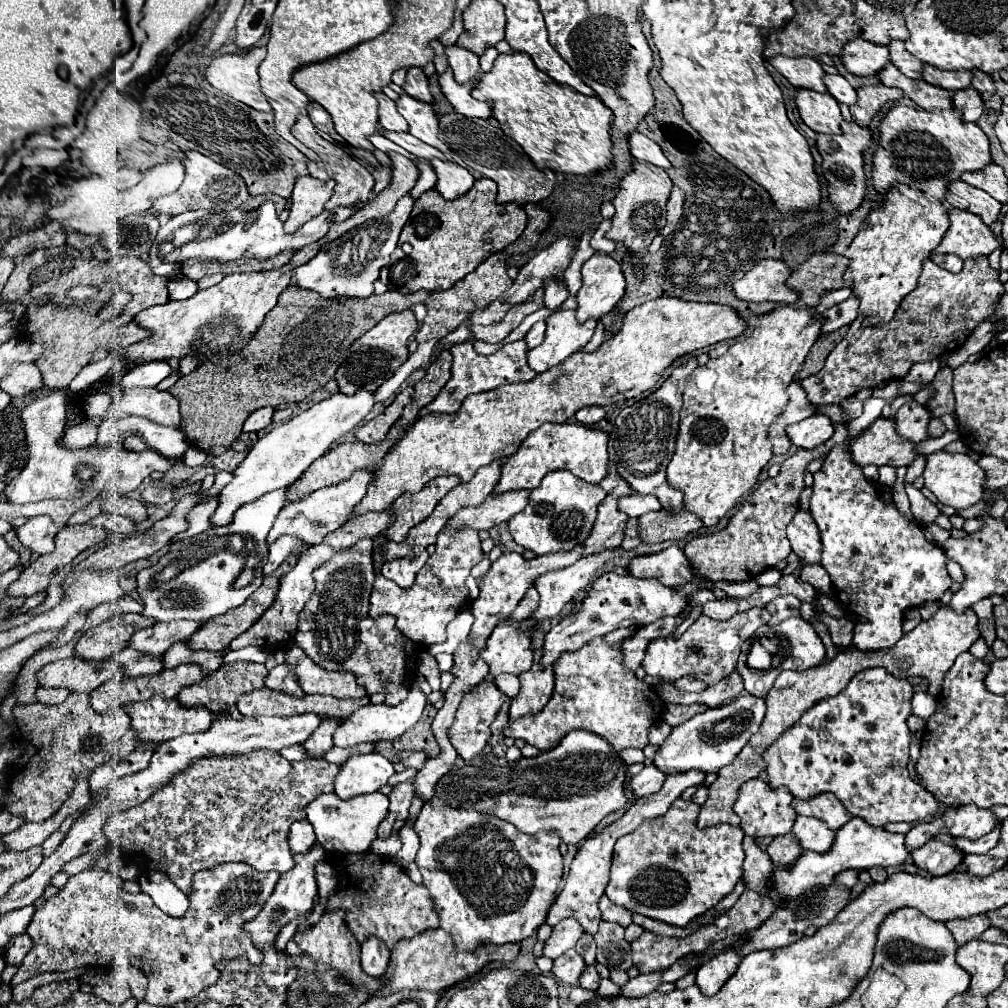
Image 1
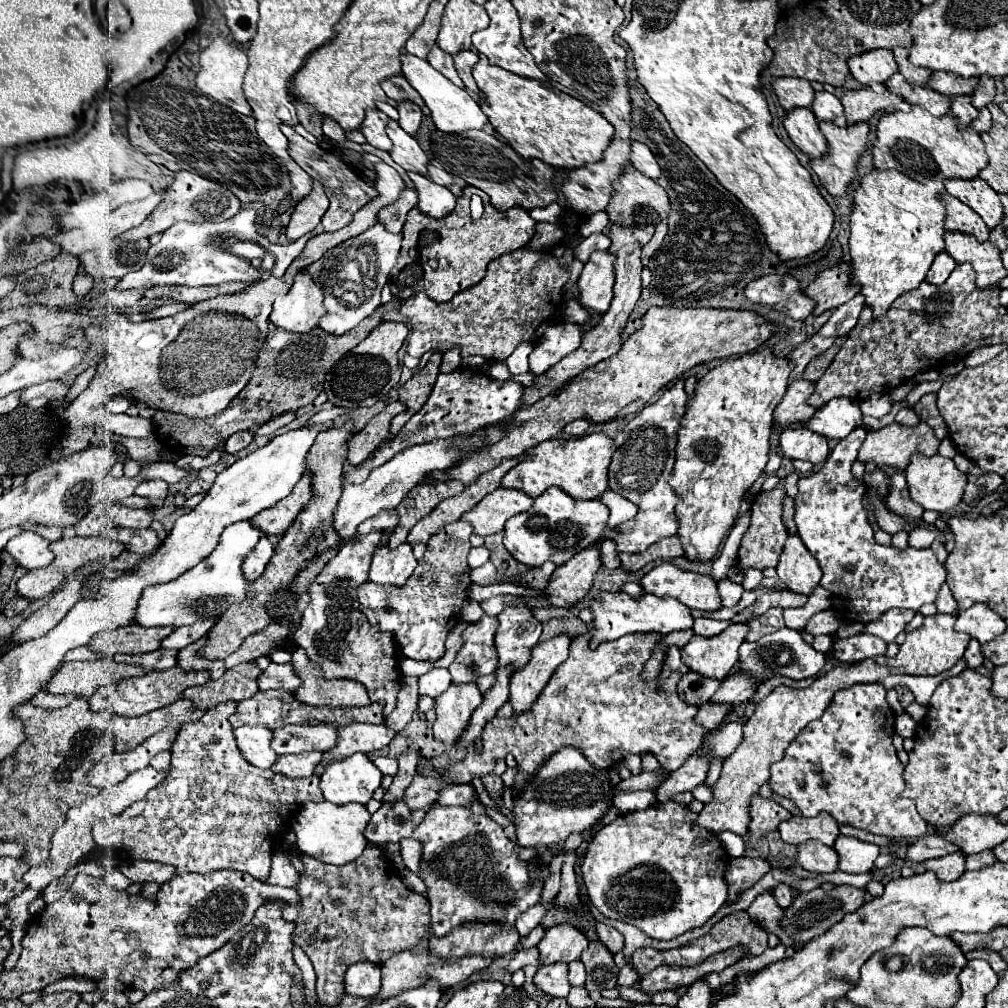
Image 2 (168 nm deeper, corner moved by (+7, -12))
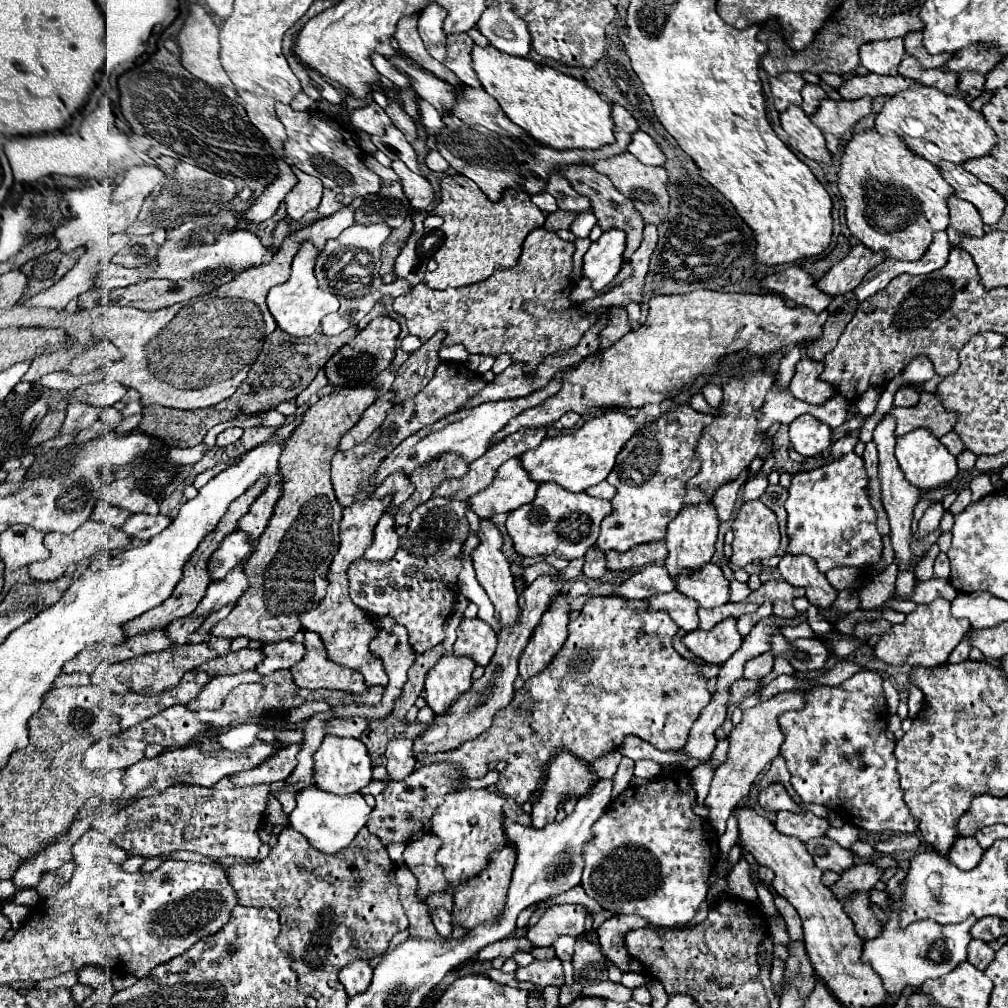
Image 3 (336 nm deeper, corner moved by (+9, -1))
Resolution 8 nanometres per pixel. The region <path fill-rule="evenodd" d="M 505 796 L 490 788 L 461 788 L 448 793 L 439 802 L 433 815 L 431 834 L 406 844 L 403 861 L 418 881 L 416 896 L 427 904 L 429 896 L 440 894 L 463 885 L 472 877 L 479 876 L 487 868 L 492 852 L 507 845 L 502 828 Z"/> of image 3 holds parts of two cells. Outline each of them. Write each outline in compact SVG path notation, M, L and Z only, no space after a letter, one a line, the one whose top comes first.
M461 788L448 793L439 802L438 810L433 815L431 834L441 839L435 859L444 869L450 890L479 876L487 868L491 853L507 845L507 837L501 824L504 802L505 796L491 791L490 788Z
M433 834L423 835L421 839L406 844L403 861L418 881L416 896L427 904L429 896L450 891L445 880L444 869L436 862L436 852L440 849L441 839Z

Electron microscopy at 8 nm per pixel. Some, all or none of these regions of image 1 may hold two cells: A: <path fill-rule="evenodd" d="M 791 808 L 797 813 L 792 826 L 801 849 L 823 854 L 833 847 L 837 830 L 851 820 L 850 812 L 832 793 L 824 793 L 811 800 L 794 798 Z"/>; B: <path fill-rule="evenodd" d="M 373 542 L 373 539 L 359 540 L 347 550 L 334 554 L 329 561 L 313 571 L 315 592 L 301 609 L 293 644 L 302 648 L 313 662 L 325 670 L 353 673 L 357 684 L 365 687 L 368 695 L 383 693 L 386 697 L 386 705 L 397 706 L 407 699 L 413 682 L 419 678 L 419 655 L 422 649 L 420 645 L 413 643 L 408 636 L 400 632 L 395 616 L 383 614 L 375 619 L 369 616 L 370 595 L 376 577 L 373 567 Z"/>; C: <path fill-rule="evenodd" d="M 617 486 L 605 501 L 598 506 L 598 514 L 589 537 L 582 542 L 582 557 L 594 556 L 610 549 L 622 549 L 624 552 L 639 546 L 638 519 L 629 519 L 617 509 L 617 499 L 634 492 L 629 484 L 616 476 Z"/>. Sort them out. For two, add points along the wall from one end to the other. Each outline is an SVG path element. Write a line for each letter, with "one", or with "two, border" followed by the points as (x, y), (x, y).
A: two, border (797, 815), (817, 817), (824, 821), (833, 833)
B: one
C: two, border (629, 519), (621, 534), (620, 548)

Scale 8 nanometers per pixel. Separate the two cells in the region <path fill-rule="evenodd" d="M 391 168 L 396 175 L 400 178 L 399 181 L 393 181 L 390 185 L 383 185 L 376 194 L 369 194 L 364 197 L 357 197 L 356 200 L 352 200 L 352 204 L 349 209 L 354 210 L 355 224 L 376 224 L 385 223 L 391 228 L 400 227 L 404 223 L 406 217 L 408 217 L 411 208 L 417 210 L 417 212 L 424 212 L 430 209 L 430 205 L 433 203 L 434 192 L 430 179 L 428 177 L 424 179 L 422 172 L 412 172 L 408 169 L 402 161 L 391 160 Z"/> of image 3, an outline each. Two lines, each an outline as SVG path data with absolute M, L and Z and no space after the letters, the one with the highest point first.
M391 160L391 168L400 178L399 182L402 184L404 195L407 197L411 208L417 212L429 210L433 199L435 199L432 185L429 182L430 179L428 177L424 179L420 175L422 173L420 171L412 172L399 160Z
M393 181L390 185L381 184L376 194L352 200L349 209L354 210L355 224L385 223L391 228L397 228L408 217L411 205L404 195L402 184Z

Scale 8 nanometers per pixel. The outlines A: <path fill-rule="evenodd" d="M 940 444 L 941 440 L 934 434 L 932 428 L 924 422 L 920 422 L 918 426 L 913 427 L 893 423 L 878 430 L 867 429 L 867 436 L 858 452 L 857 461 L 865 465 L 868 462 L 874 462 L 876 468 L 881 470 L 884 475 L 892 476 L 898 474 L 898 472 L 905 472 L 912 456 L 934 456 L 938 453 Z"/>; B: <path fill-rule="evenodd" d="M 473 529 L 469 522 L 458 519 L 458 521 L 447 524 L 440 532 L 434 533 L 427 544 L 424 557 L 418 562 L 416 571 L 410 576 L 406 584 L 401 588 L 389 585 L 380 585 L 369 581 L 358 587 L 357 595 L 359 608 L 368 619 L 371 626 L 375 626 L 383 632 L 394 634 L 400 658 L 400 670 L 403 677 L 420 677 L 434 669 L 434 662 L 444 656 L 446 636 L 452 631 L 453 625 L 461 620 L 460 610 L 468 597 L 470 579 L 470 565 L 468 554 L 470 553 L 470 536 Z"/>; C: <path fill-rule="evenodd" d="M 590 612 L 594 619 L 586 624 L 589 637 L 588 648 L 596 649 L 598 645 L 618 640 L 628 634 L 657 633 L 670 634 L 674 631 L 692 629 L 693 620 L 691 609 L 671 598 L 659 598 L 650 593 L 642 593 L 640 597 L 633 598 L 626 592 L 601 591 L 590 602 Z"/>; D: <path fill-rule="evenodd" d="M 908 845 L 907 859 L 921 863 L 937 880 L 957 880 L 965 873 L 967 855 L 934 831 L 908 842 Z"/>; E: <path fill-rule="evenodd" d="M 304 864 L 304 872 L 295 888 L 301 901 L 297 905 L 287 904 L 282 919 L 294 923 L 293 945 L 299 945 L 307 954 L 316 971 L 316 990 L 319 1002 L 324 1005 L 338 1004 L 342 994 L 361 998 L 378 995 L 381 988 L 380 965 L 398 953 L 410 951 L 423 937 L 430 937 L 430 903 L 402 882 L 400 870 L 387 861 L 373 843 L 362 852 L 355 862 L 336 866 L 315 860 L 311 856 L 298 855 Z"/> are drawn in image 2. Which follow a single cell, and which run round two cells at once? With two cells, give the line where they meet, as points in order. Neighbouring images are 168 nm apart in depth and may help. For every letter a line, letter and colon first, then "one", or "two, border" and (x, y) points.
A: one
B: two, border (402, 657), (418, 660), (433, 662)
C: one
D: two, border (959, 851), (940, 857), (931, 857), (920, 862)
E: two, border (379, 965), (367, 960), (355, 961), (343, 975), (345, 992)

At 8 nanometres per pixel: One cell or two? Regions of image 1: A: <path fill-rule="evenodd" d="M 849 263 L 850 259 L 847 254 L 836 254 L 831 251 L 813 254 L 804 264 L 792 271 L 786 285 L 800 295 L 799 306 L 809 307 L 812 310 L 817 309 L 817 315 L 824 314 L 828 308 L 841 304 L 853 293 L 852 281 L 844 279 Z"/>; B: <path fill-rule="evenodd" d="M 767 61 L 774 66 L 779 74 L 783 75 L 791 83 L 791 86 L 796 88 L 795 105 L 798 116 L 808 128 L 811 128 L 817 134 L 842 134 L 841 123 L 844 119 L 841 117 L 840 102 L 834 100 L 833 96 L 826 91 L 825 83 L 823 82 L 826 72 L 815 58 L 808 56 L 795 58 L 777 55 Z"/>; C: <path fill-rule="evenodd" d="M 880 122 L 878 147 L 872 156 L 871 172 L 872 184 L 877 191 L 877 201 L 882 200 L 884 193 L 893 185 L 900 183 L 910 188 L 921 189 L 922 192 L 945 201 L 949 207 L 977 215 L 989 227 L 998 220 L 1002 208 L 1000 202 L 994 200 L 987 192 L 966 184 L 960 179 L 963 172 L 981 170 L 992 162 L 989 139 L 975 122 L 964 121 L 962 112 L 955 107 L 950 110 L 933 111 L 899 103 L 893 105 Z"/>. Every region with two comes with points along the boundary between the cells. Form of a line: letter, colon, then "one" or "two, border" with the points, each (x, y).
A: two, border (851, 288), (843, 287), (828, 291), (819, 301), (817, 308)
B: two, border (796, 89), (804, 87), (825, 92)
C: two, border (960, 179), (954, 180), (948, 185), (943, 196), (944, 200)

